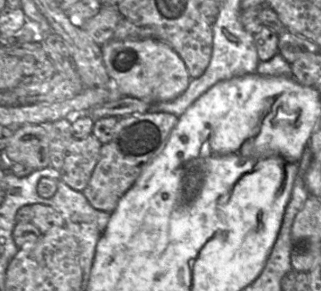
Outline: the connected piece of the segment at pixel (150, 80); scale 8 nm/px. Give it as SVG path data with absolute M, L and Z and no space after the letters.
M112 39L101 46L101 51L112 84L122 95L148 103L170 101L185 92L191 80L181 57L160 39Z

